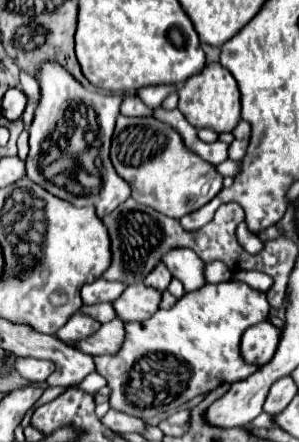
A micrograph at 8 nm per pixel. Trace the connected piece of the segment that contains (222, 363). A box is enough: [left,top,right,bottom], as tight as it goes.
[93,281,271,419]

